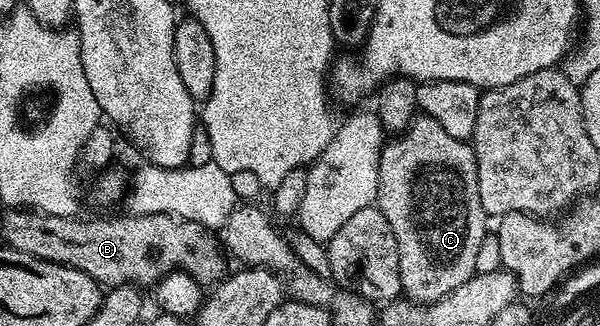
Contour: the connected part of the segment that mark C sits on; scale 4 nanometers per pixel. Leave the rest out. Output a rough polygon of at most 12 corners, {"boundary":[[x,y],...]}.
{"boundary":[[436,120],[381,148],[406,299],[477,273],[477,157]]}

